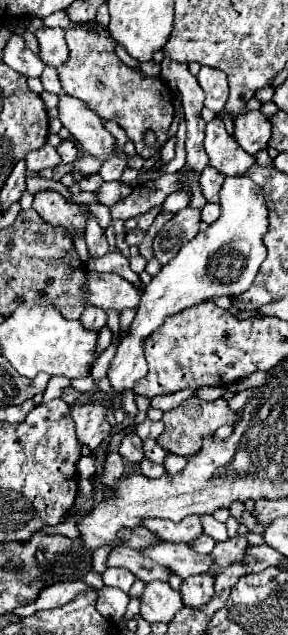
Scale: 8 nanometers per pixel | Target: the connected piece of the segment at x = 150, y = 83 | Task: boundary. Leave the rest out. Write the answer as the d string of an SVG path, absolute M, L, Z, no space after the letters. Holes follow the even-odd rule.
M67 27L65 33L71 55L69 61L57 69L63 91L67 95L83 99L89 109L93 109L99 117L117 121L125 129L129 139L135 143L135 149L141 157L149 159L159 153L169 137L167 131L175 115L173 93L165 85L165 81L159 77L141 77L131 67L127 67L115 55L115 45L105 35L95 35L93 31L87 31L87 27ZM97 81L105 85L103 91L95 87ZM147 129L153 129L157 133L157 143L153 147L145 145L143 141L143 133Z

